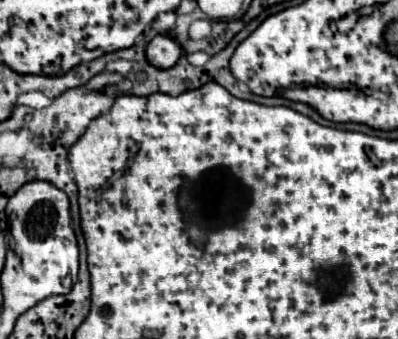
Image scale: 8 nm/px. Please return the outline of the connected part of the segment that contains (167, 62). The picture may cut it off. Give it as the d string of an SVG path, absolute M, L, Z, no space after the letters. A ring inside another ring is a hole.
M166 34L154 36L146 46L146 60L156 68L172 68L180 56L182 56L182 48L174 42L172 36Z

